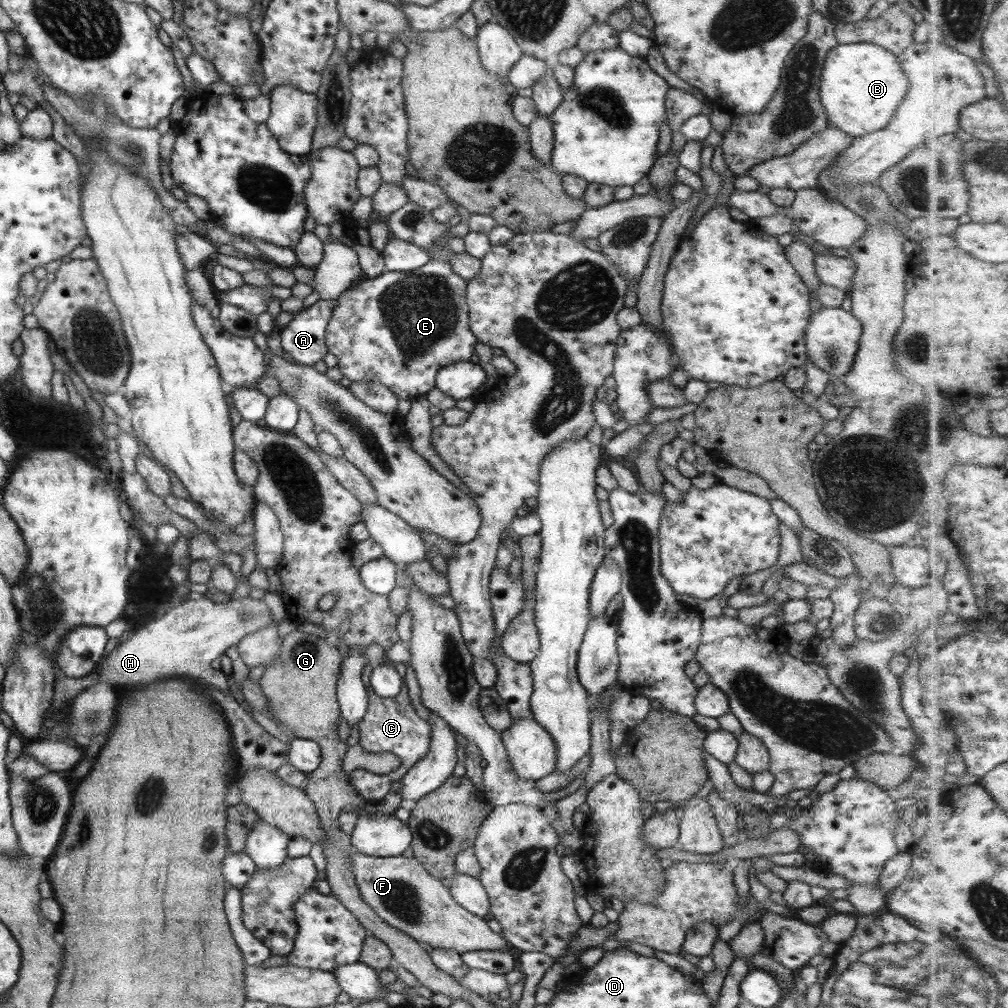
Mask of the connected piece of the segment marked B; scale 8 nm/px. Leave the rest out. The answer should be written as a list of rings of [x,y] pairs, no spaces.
[[[838,44],[827,52],[819,76],[819,101],[827,117],[827,126],[837,127],[853,138],[881,130],[895,114],[898,104],[907,92],[908,82],[899,67],[896,56],[875,44]]]

